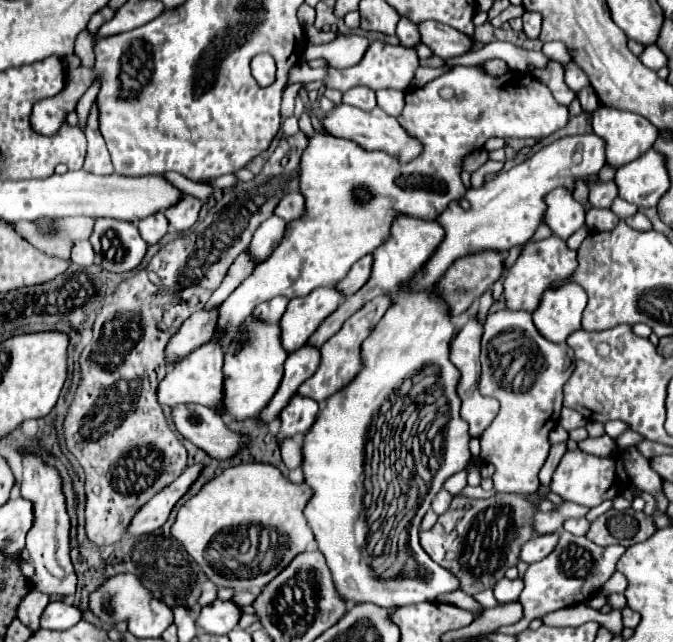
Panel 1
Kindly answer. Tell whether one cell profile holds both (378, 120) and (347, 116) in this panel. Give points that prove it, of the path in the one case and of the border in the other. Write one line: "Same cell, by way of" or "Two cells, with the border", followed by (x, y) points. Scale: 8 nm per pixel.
Same cell, by way of (367, 130), (347, 121)

